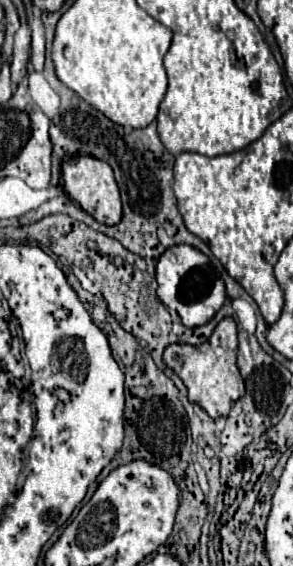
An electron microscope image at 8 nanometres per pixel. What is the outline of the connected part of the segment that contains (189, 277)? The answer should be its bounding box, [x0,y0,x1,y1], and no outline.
[156,245,226,327]

